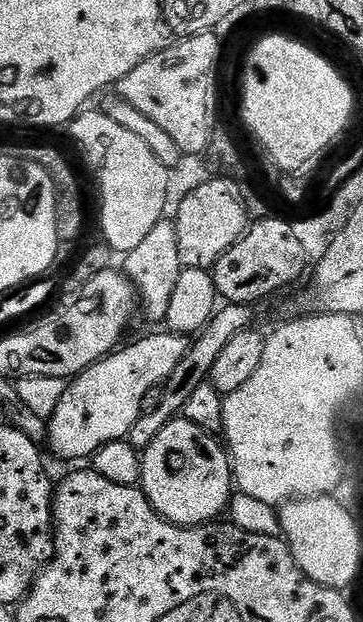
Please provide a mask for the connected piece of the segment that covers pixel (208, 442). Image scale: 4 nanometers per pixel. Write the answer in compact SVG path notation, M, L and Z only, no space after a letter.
M184 417L173 418L142 454L141 488L162 518L182 528L210 524L226 512L233 498L232 462L224 444Z

